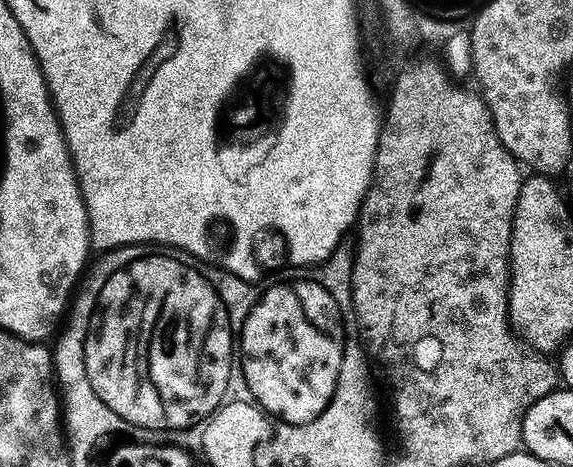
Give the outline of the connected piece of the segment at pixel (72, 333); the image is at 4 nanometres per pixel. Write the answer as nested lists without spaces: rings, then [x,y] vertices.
[[[123,244],[120,248],[105,251],[101,256],[104,257],[96,265],[94,265],[95,263],[91,265],[92,273],[90,273],[90,268],[87,275],[83,277],[82,283],[71,301],[70,311],[67,313],[66,323],[63,325],[64,333],[62,333],[62,328],[59,333],[60,341],[57,342],[56,348],[54,344],[54,376],[58,381],[59,395],[62,397],[62,412],[100,412],[102,400],[97,400],[92,391],[89,391],[89,379],[84,377],[85,365],[81,360],[81,340],[83,340],[85,324],[88,324],[88,311],[95,299],[96,292],[99,292],[104,276],[107,276],[112,268],[120,269],[121,266],[126,266],[126,262],[134,262],[139,259],[142,256],[142,248],[138,244]]]

